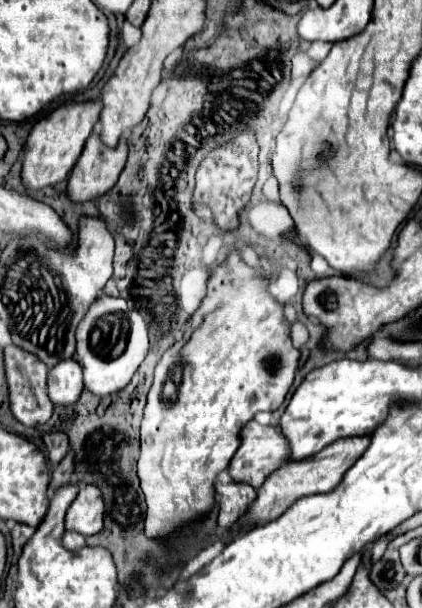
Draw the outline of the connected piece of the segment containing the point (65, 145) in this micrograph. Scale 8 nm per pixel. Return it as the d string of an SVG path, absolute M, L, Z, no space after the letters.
M101 101L87 103L69 103L61 105L41 121L37 121L25 141L21 183L27 191L39 191L45 187L55 187L61 181L67 181L73 165L77 163L87 137L91 135L101 111Z

